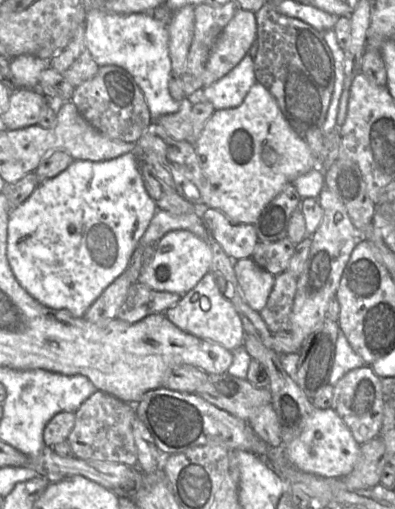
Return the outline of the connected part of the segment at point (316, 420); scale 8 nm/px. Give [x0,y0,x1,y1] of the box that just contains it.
[284,408,360,478]

